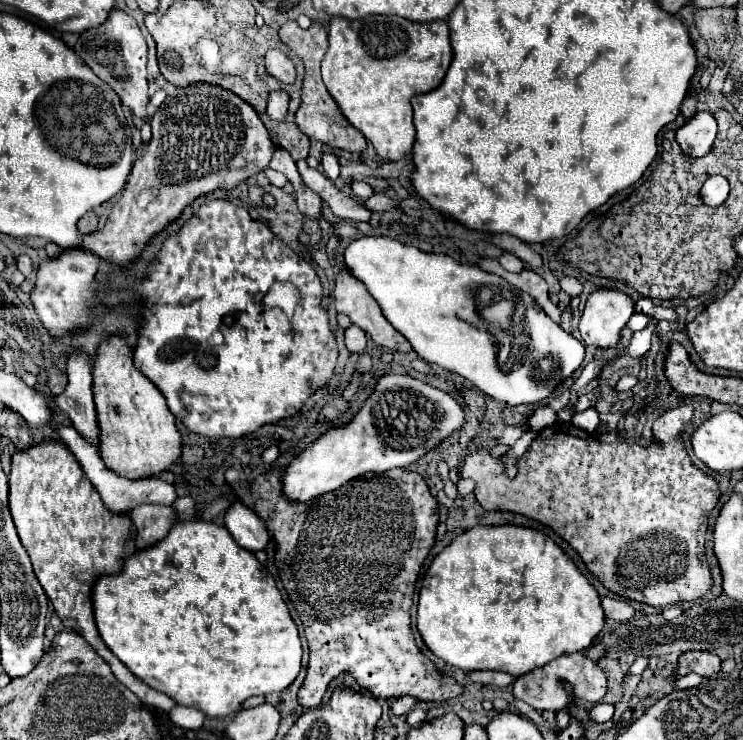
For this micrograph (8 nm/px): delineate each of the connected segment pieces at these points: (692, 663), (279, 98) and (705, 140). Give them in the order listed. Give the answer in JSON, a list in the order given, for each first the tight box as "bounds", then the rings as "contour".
[{"bounds":[674,652,720,678],"contour":[[[684,652],[678,658],[674,676],[680,678],[690,672],[696,672],[700,676],[714,676],[720,672],[720,658],[712,652]]]},{"bounds":[266,91,289,121],"contour":[[[272,91],[269,94],[266,112],[276,121],[283,121],[287,114],[289,96],[286,91]]]},{"bounds":[676,112,716,158],"contour":[[[696,112],[692,120],[688,120],[680,130],[676,130],[676,140],[680,148],[694,158],[708,154],[714,138],[716,138],[716,120],[710,112]]]}]

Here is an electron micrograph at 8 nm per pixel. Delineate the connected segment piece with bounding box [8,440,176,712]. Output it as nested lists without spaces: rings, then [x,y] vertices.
[[[44,440],[12,454],[8,484],[8,504],[20,542],[32,560],[38,582],[64,626],[86,638],[86,642],[110,664],[114,676],[146,706],[170,712],[176,702],[158,690],[150,690],[140,678],[134,678],[134,674],[130,674],[130,670],[126,670],[126,666],[122,666],[122,662],[118,662],[118,658],[114,658],[104,646],[94,624],[90,592],[96,576],[120,572],[124,558],[136,548],[136,528],[130,514],[112,514],[104,506],[98,490],[92,482],[86,482],[82,466],[60,440]]]

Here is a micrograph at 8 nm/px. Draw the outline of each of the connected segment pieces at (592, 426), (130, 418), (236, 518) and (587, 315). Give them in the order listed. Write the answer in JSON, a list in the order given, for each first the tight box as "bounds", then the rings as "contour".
[{"bounds":[572,406,600,434],"contour":[[[592,406],[592,408],[584,410],[584,412],[574,414],[574,416],[572,416],[572,424],[574,424],[576,428],[582,428],[582,430],[586,430],[586,432],[594,434],[594,432],[596,432],[596,428],[598,428],[598,424],[600,424],[598,410]]]},{"bounds":[94,336,182,480],"contour":[[[122,336],[104,338],[96,348],[94,370],[94,404],[98,424],[102,430],[102,460],[118,476],[138,480],[156,476],[170,468],[182,450],[180,432],[176,430],[174,416],[166,406],[162,392],[134,368],[132,346]]]},{"bounds":[224,502,270,552],"contour":[[[234,502],[228,508],[224,516],[224,526],[232,534],[232,538],[250,552],[262,550],[270,540],[264,520],[258,514],[254,514],[254,510],[244,506],[242,502]]]},{"bounds":[580,290,634,348],"contour":[[[596,290],[590,294],[580,318],[580,336],[586,346],[614,348],[620,344],[622,328],[634,314],[630,296],[618,290]]]}]

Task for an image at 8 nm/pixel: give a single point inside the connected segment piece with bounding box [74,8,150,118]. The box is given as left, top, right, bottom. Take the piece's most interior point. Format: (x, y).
(116, 51)

